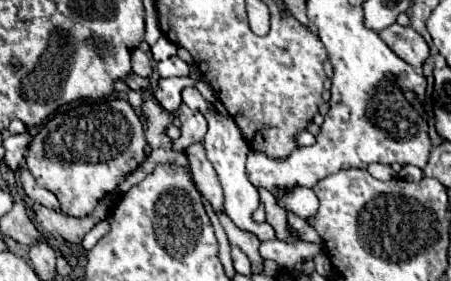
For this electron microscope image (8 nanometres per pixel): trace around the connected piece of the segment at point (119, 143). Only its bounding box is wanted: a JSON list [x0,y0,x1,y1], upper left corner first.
[25,102,145,218]

